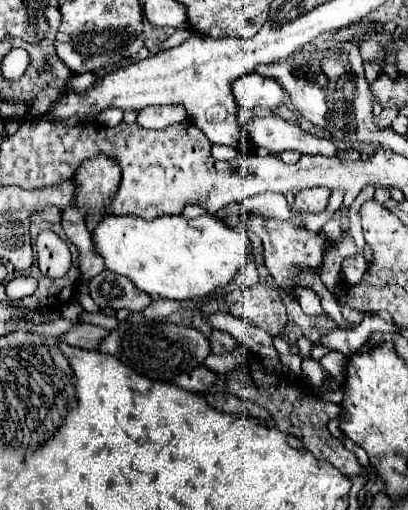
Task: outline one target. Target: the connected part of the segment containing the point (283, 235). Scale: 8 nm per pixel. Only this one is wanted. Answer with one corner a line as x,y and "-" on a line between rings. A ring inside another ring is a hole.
245,214
247,218
247,230
263,230
263,254
265,254
265,266
271,272
271,276
279,278
275,280
279,286
287,288
295,282
295,274
299,274
303,268
313,268
319,270
321,262
323,262
323,234
313,234
307,232
305,228
295,228
289,222
283,220
273,220
273,218
261,218
261,222
257,220
257,216
-
289,266
301,266
301,270
291,270

